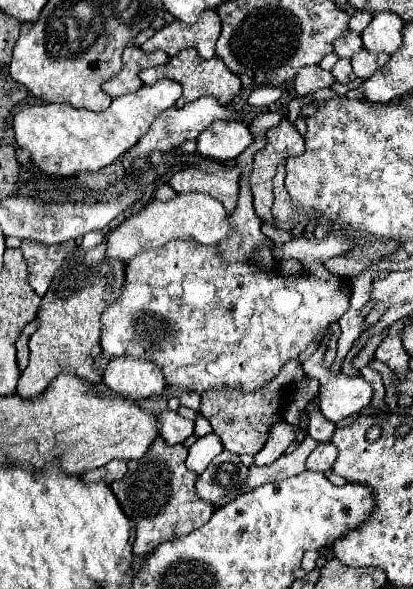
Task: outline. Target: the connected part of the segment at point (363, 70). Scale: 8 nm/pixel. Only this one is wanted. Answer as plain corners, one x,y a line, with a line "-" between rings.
363,48
363,50
353,54
351,64
353,64
353,72
359,78
369,78
373,72
377,72
381,66
385,66
387,60
389,60
387,54
373,54
373,52
367,52

